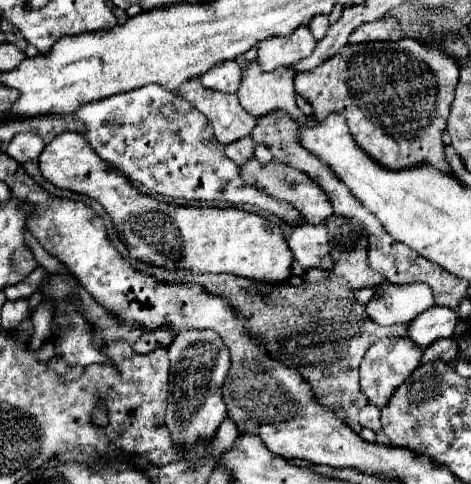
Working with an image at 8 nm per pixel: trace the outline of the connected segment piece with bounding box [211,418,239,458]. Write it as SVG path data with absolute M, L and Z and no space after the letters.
M225 418L215 434L215 442L213 442L213 450L211 454L215 454L215 458L219 458L219 454L223 454L225 450L231 448L231 444L235 442L235 438L239 436L239 430L235 426L235 422L231 422L231 418Z

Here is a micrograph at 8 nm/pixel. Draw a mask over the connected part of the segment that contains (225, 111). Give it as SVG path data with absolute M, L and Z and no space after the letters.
M199 80L183 84L177 94L189 100L197 110L201 110L209 118L215 130L215 138L221 144L229 144L249 136L257 122L253 114L247 114L247 110L243 110L237 96L207 90Z

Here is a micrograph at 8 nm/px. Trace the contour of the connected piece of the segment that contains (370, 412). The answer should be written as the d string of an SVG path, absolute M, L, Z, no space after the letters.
M367 404L367 406L359 412L359 420L361 420L361 426L365 426L365 428L381 430L381 424L379 424L379 408L377 408L377 406Z

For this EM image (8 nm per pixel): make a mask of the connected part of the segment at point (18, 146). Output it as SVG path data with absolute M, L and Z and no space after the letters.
M17 134L7 148L7 154L15 158L17 162L27 162L39 158L41 150L45 148L45 142L37 134Z

